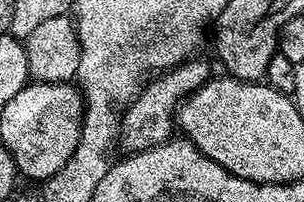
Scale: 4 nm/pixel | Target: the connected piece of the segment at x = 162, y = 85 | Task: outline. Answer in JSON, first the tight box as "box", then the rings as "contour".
{"box":[119,60,210,154],"contour":[[[201,60],[184,61],[176,69],[154,76],[142,89],[139,96],[127,106],[121,119],[121,132],[119,134],[120,148],[125,148],[126,154],[142,153],[151,147],[162,145],[164,141],[170,140],[174,136],[175,114],[180,109],[182,101],[210,80],[209,65]]]}

